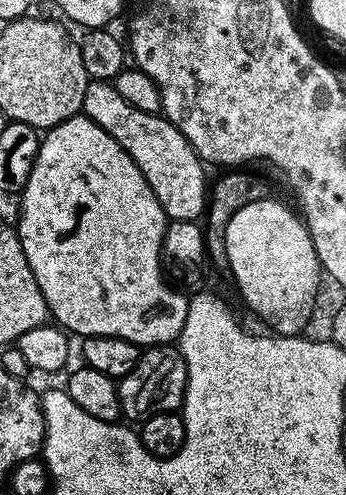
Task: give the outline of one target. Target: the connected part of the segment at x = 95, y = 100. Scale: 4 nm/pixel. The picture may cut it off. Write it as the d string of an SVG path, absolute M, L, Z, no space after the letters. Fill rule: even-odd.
M89 81L84 97L83 117L94 120L138 164L138 172L146 176L146 184L158 196L164 215L174 222L195 222L205 213L209 200L210 182L204 179L205 163L194 152L175 124L160 114L138 112L134 104L126 104L118 96L111 81Z

